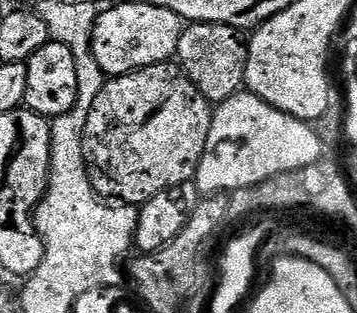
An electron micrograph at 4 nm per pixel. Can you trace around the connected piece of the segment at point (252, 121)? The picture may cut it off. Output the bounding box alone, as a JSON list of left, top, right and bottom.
[197,90,323,193]

